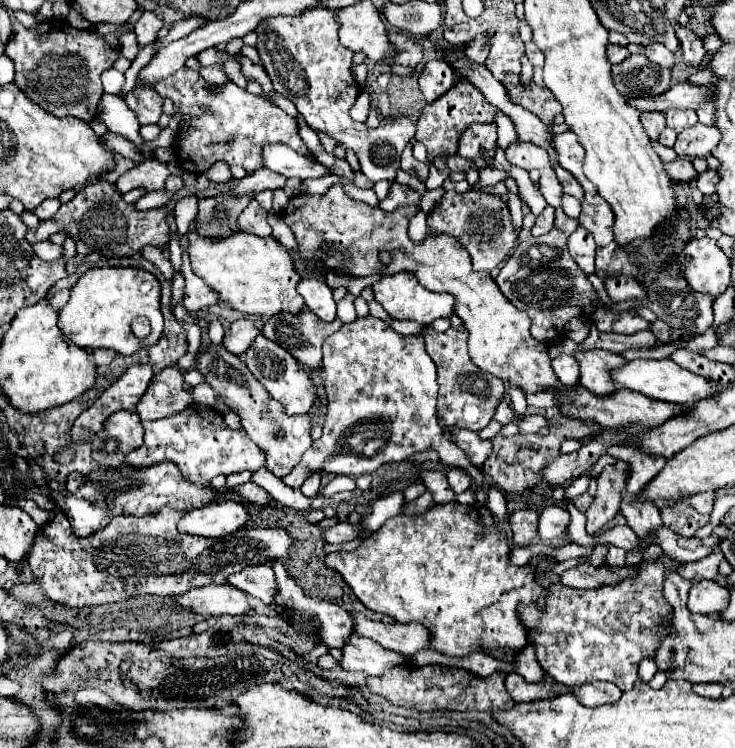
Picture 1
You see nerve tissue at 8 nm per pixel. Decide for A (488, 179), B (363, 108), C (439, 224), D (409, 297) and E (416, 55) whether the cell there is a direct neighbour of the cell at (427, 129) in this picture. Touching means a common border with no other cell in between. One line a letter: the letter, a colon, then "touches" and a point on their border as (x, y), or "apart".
A: apart
B: apart
C: apart
D: apart
E: apart

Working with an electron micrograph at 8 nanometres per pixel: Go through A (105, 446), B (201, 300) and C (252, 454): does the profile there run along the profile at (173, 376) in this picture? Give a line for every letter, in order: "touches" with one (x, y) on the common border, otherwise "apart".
A: touches (137, 414)
B: apart
C: touches (169, 416)

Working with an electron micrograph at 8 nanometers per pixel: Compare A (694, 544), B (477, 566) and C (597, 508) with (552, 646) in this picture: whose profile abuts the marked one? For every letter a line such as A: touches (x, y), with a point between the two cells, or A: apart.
A: touches (669, 558)
B: touches (521, 620)
C: apart

